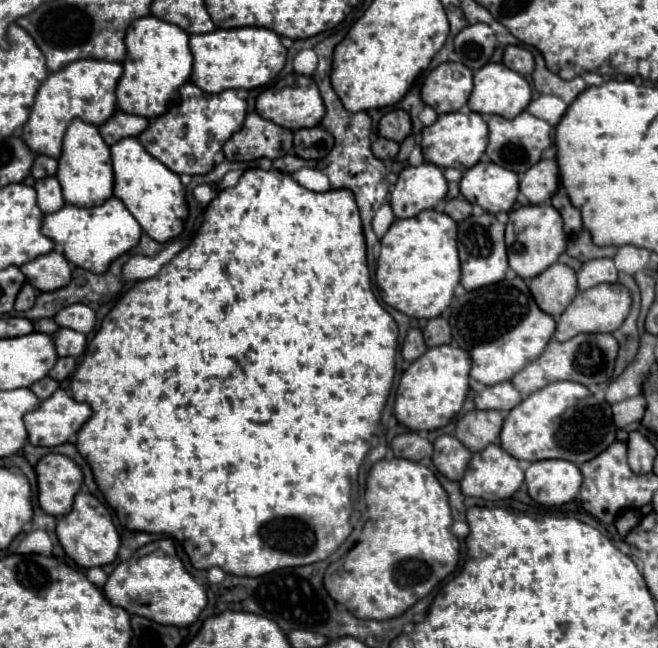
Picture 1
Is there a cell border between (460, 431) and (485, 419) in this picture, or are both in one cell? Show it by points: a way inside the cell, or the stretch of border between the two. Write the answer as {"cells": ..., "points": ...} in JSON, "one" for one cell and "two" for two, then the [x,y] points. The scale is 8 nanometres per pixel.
{"cells":"one","points":[[471,422]]}

